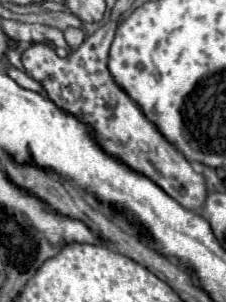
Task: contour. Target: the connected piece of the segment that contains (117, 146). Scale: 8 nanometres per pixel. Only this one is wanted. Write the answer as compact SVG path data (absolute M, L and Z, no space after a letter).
M117 16L87 36L85 42L67 58L59 58L51 46L31 44L23 52L23 66L31 78L43 84L47 96L61 110L75 114L93 128L93 134L105 152L119 158L135 172L153 178L183 208L201 210L207 198L205 176L199 174L199 170L191 166L187 158L159 134L159 130L137 108L137 104L133 104L133 100L129 100L129 96L115 84L107 70L115 28Z

